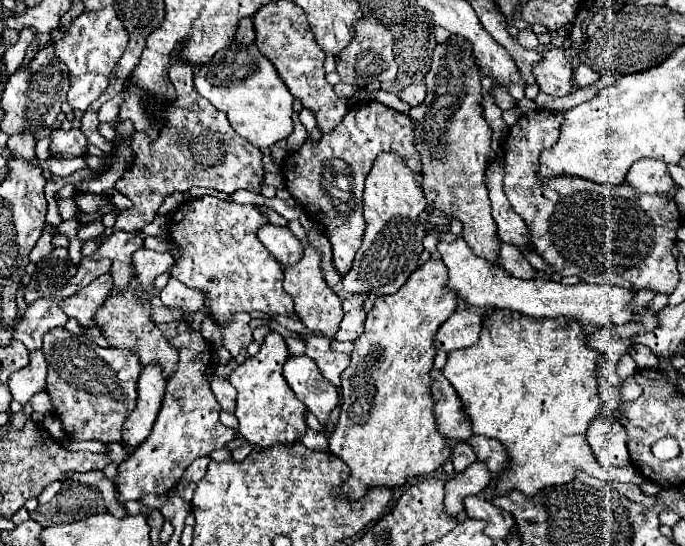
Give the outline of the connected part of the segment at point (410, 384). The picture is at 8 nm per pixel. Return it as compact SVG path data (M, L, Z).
M426 262L420 270L412 272L406 284L392 296L380 296L374 308L368 312L364 334L354 342L352 364L344 370L342 390L344 408L336 430L330 434L330 452L342 458L350 468L350 478L334 488L334 496L346 496L348 500L360 500L374 486L400 488L410 480L422 478L442 466L450 454L452 444L436 432L432 416L432 394L430 394L430 370L434 364L434 334L440 324L456 310L456 292L446 288L448 276L442 262Z

